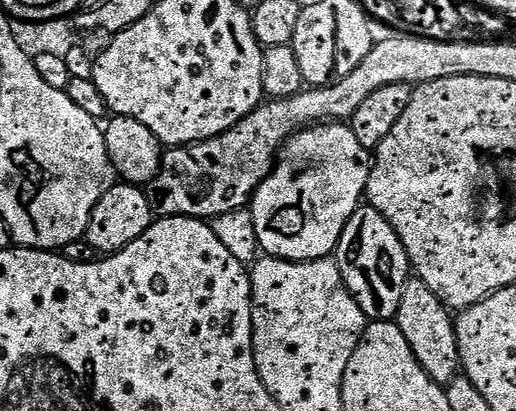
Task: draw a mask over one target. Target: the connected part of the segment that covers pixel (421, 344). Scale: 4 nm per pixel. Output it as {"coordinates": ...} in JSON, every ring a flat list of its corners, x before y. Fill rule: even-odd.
{"coordinates":[[419,279,409,280,402,295,402,305,396,318,406,341,414,351,424,372,437,384,446,387,460,373,460,349,458,347,455,318,443,299,437,297,429,286]]}

